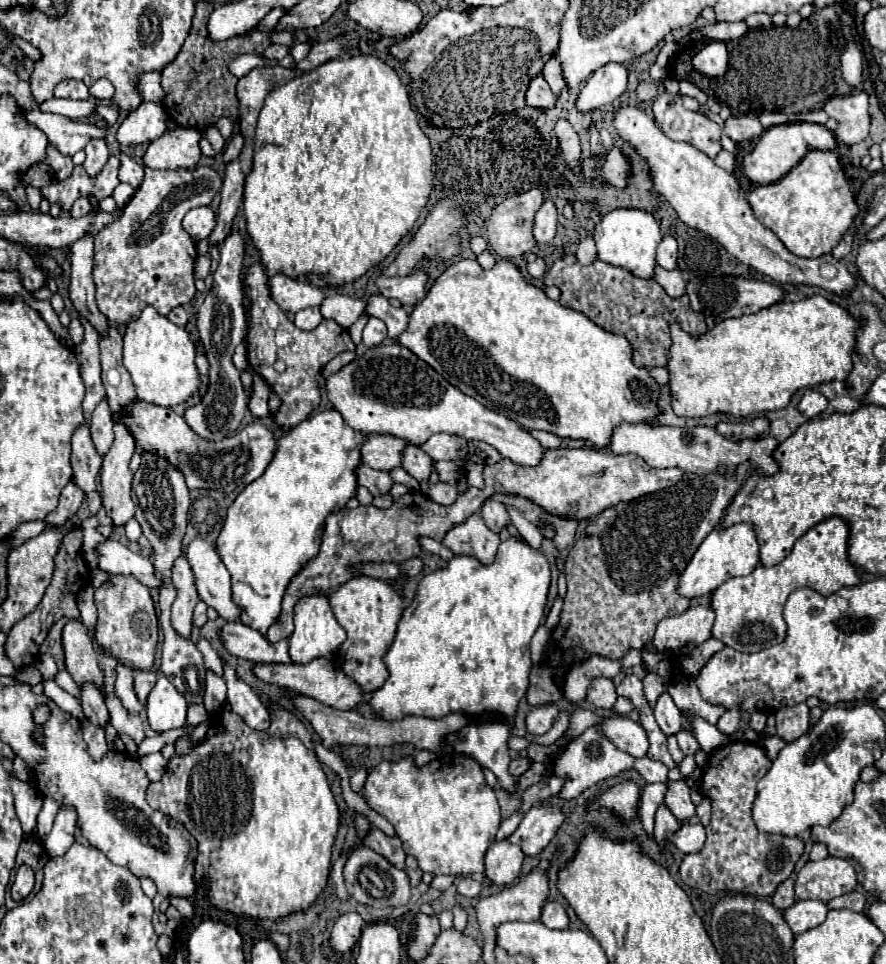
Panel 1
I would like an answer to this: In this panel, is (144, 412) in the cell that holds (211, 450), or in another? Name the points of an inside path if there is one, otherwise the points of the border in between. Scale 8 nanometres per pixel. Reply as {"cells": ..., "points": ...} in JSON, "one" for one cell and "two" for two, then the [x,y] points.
{"cells":"one","points":[[205,446],[150,430]]}

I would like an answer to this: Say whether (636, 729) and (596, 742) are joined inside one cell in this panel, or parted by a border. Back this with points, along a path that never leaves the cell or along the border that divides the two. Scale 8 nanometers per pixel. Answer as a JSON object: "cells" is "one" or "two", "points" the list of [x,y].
{"cells":"two","points":[[595,726],[600,733],[604,733],[612,741],[616,749],[625,751],[632,757],[646,759]]}

